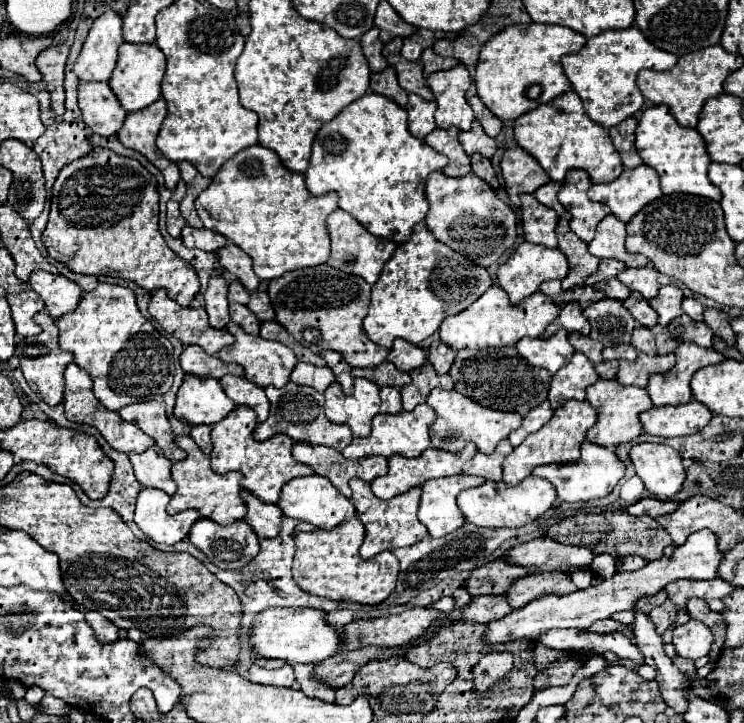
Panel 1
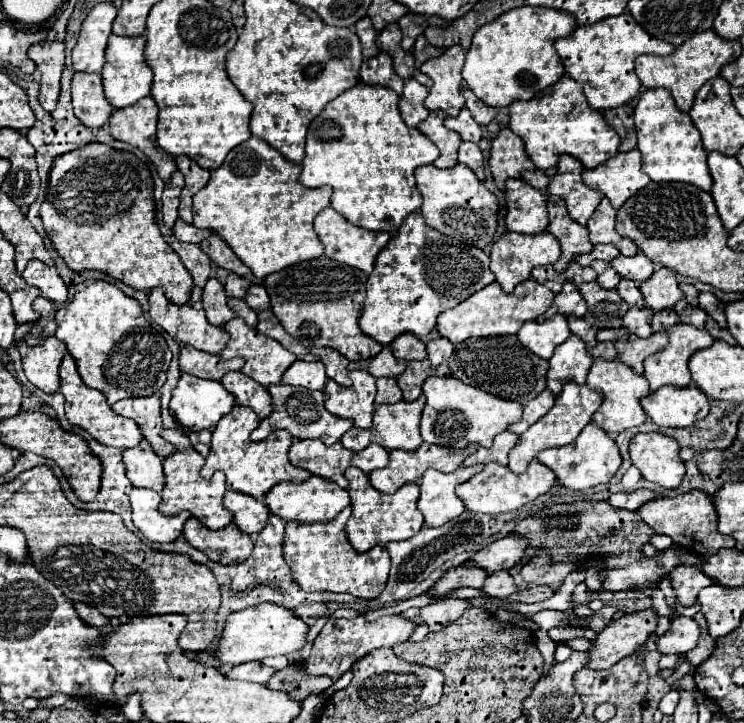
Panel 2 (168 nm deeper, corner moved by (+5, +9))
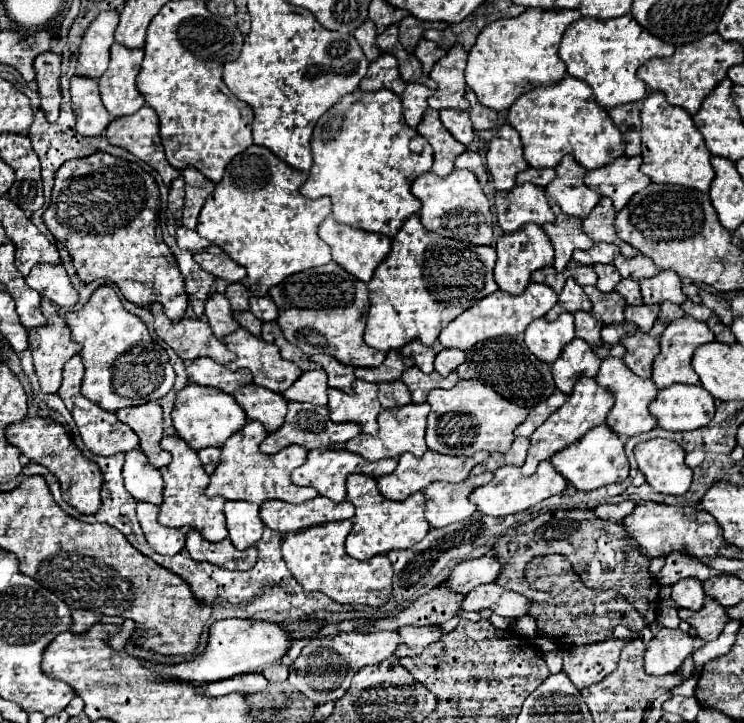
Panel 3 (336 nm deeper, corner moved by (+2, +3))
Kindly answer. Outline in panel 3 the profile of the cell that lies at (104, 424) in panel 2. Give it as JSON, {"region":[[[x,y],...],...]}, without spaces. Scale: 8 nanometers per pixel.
{"region":[[[73,356],[71,360],[67,360],[67,364],[63,366],[63,384],[59,388],[59,396],[61,400],[65,402],[67,410],[71,412],[75,424],[79,426],[79,432],[81,432],[81,438],[83,438],[83,444],[93,452],[93,454],[99,454],[99,456],[113,456],[113,454],[119,454],[119,452],[129,452],[129,450],[135,450],[139,448],[139,442],[137,442],[137,436],[133,434],[133,430],[129,430],[129,426],[125,426],[123,422],[117,420],[117,416],[113,412],[107,412],[103,408],[99,408],[97,404],[93,404],[91,400],[87,400],[79,388],[81,388],[81,380],[83,380],[83,362],[81,362],[81,356]]]}

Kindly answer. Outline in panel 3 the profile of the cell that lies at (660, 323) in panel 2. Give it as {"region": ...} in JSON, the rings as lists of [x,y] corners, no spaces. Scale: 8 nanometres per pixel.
{"region":[[[663,302],[663,304],[661,304],[661,310],[659,310],[659,318],[661,318],[661,320],[671,322],[671,320],[677,320],[677,318],[681,318],[681,316],[685,316],[685,312],[681,310],[681,306],[671,304],[671,302]]]}

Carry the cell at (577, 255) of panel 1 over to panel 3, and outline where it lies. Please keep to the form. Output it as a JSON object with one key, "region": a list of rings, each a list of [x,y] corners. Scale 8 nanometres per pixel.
{"region":[[[563,212],[557,214],[555,222],[543,226],[545,234],[551,238],[555,248],[555,262],[553,268],[557,272],[563,272],[567,268],[567,262],[571,260],[573,250],[589,250],[593,242],[587,238],[587,234],[581,230],[581,218],[567,216]]]}

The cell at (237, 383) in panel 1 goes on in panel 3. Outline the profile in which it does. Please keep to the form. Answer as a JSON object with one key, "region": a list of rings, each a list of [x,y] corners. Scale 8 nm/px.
{"region":[[[251,384],[235,390],[233,398],[245,410],[247,418],[261,422],[267,432],[275,432],[283,426],[287,414],[287,400],[281,394]]]}

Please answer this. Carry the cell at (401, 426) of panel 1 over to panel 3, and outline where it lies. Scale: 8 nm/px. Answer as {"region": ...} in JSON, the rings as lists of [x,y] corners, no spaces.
{"region":[[[415,402],[393,410],[383,410],[379,414],[379,432],[375,436],[359,434],[357,438],[351,438],[345,448],[353,454],[363,456],[365,460],[395,458],[395,456],[401,456],[403,452],[411,452],[413,456],[421,458],[427,452],[427,444],[425,444],[427,414],[429,414],[429,404],[415,404]]]}

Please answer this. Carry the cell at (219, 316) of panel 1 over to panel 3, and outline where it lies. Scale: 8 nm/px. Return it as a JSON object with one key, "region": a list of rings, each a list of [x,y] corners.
{"region":[[[213,294],[213,296],[205,302],[205,316],[207,316],[207,320],[209,320],[209,326],[211,326],[213,334],[215,334],[219,340],[239,328],[237,320],[231,316],[229,300],[227,300],[223,294]]]}

